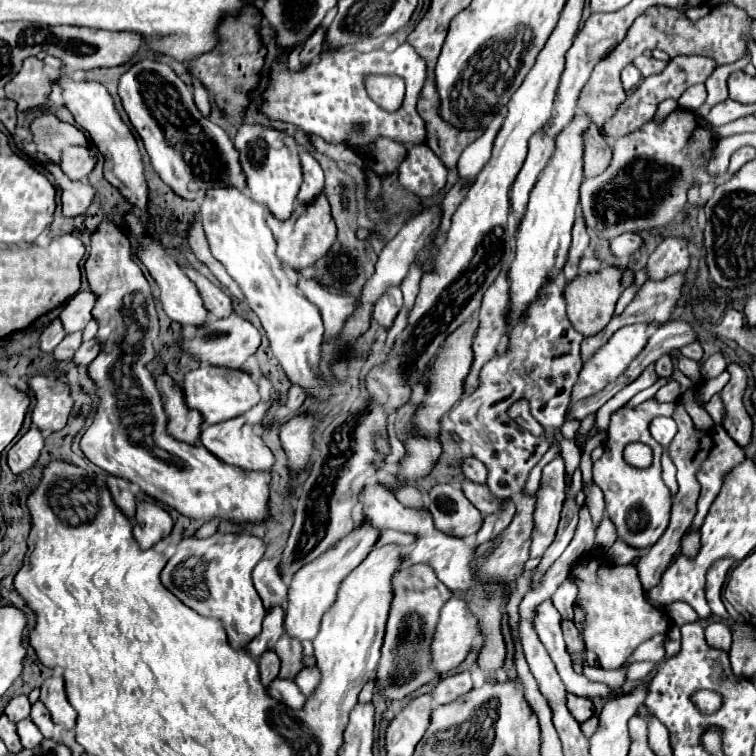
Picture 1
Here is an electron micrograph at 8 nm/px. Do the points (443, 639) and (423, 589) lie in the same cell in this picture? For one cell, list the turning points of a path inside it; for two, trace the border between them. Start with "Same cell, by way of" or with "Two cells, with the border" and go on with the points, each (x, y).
Two cells, with the border (436, 680), (437, 672), (431, 665), (431, 641), (439, 620), (441, 607), (451, 597)

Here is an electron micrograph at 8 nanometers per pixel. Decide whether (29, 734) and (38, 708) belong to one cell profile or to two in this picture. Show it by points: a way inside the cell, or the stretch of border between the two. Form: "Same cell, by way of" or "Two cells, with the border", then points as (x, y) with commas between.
Two cells, with the border (29, 717), (30, 720), (32, 720), (32, 722), (38, 727), (38, 730), (40, 730), (40, 732), (45, 737)

